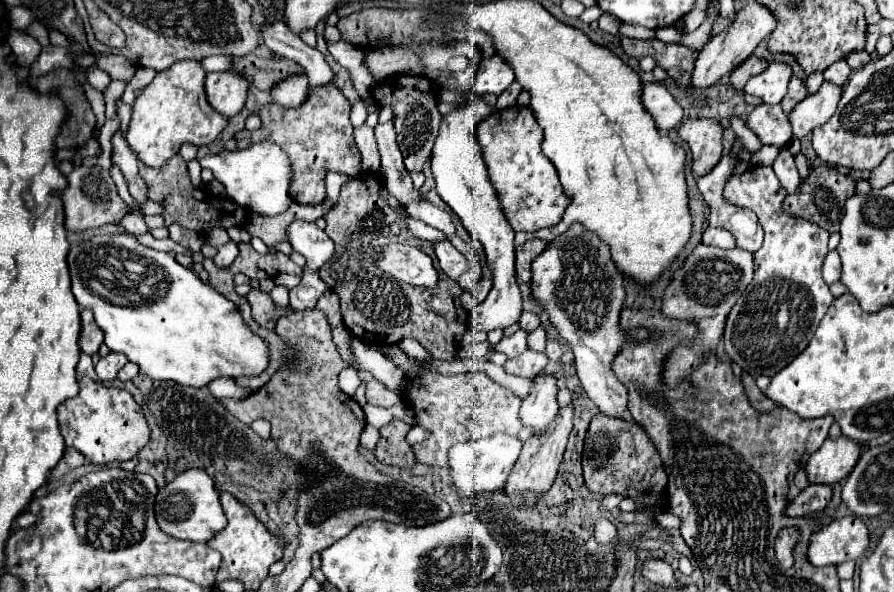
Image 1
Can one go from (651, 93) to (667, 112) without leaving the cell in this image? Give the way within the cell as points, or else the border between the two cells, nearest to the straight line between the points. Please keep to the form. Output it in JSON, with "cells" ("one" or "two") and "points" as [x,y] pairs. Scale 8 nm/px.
{"cells":"one","points":[[649,103],[665,114]]}

